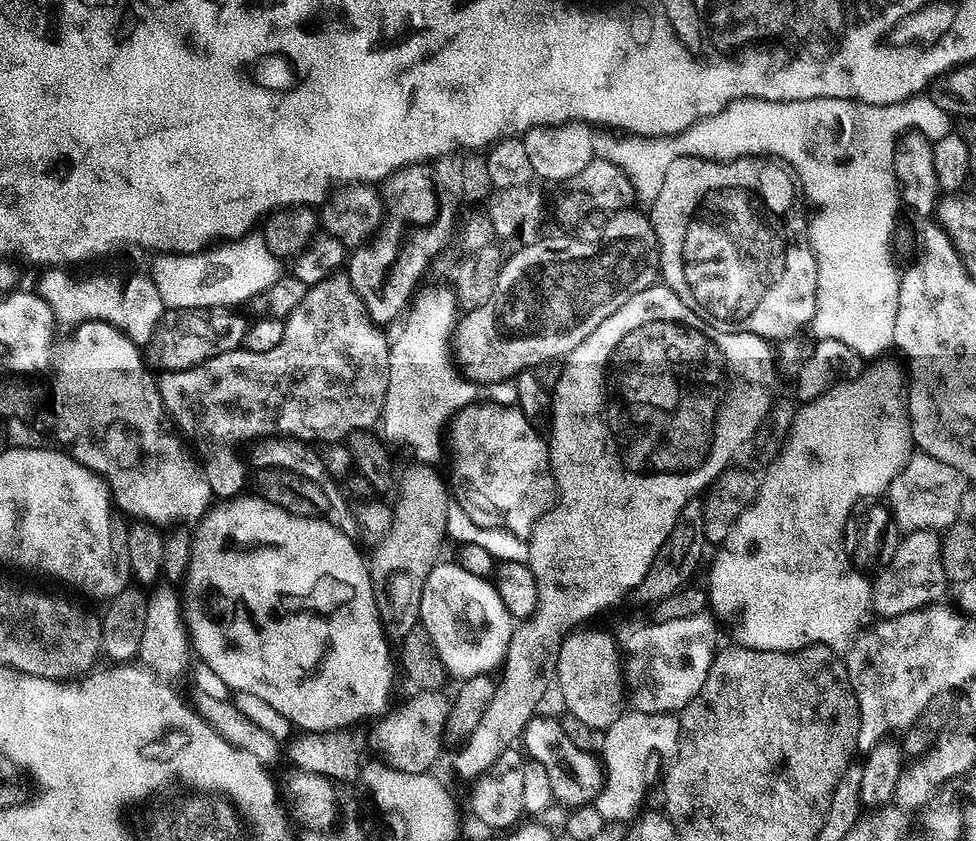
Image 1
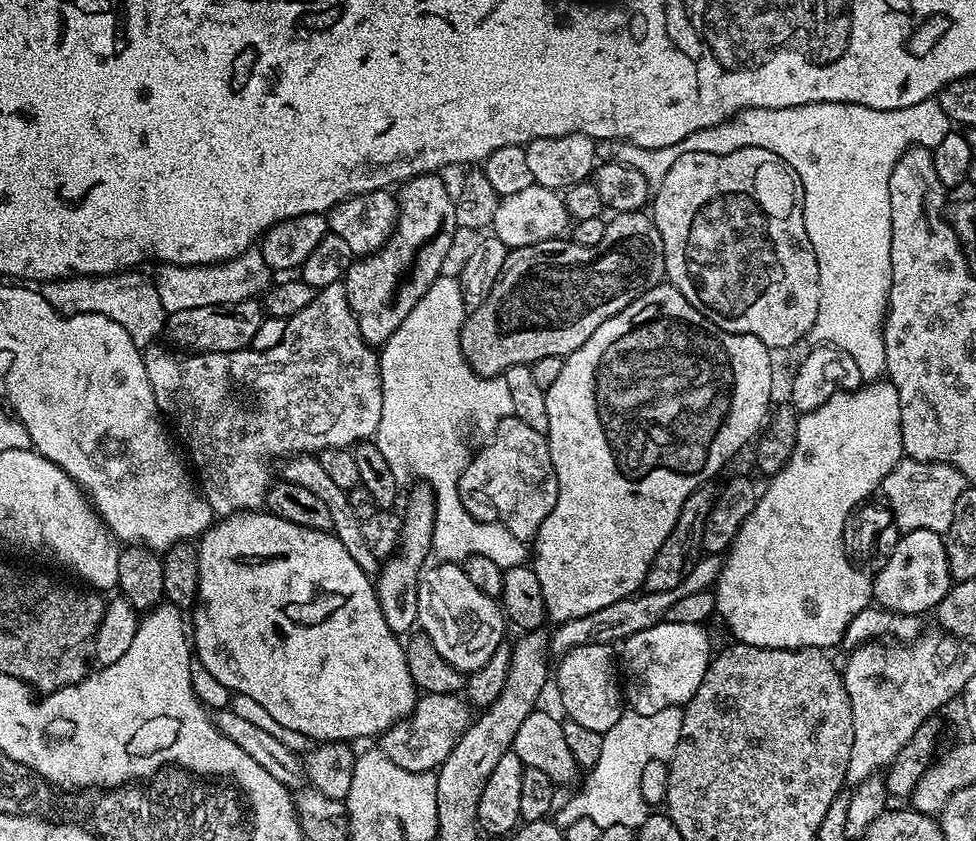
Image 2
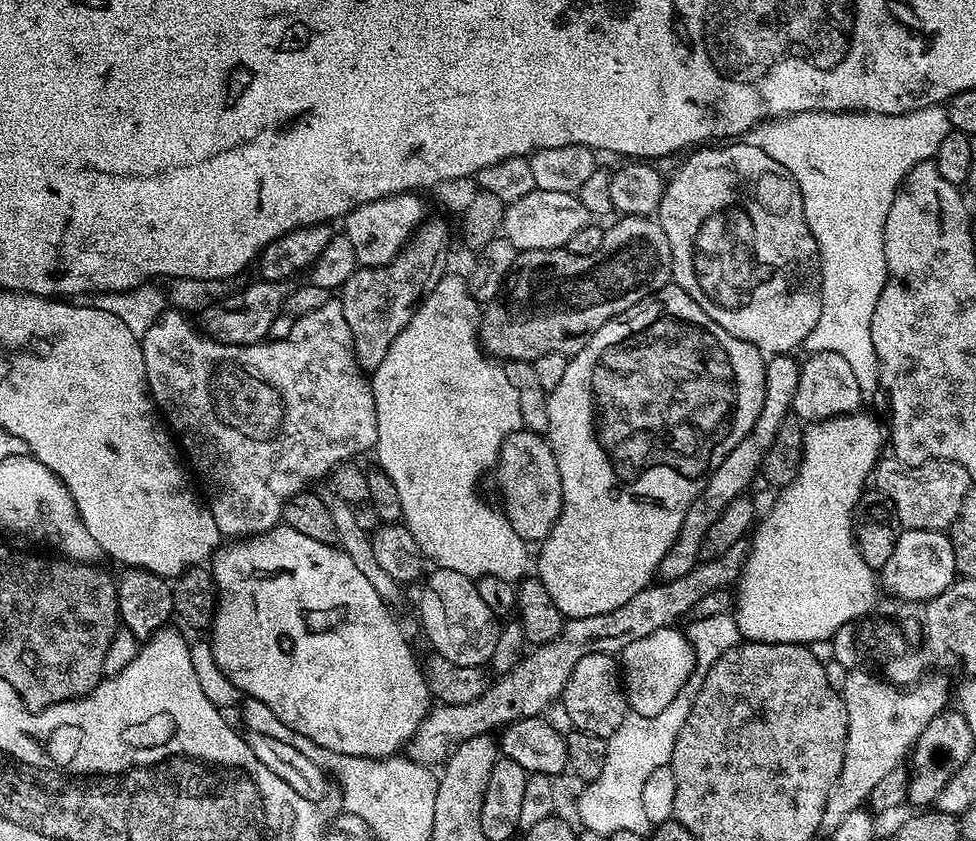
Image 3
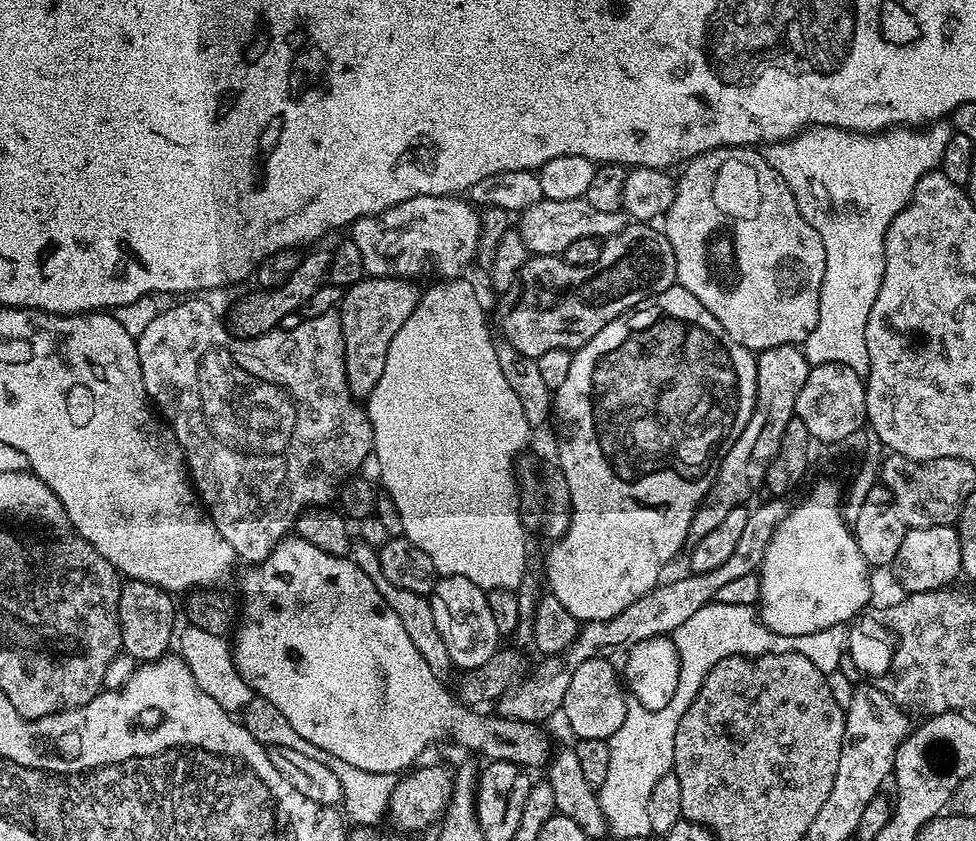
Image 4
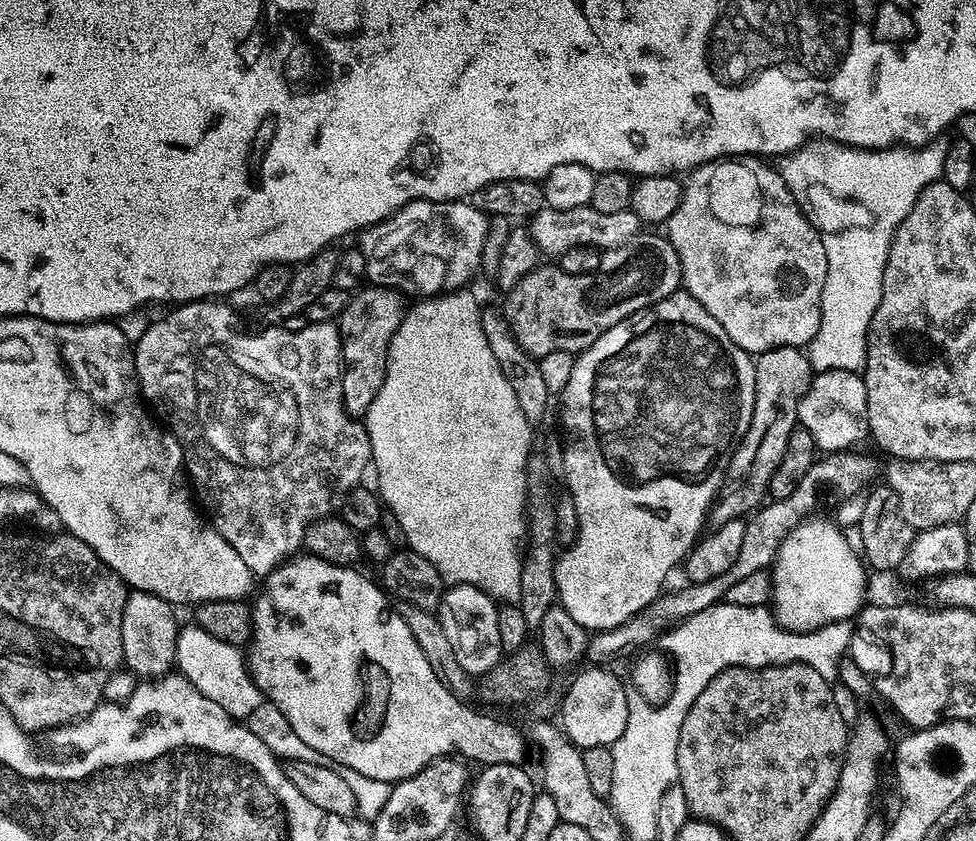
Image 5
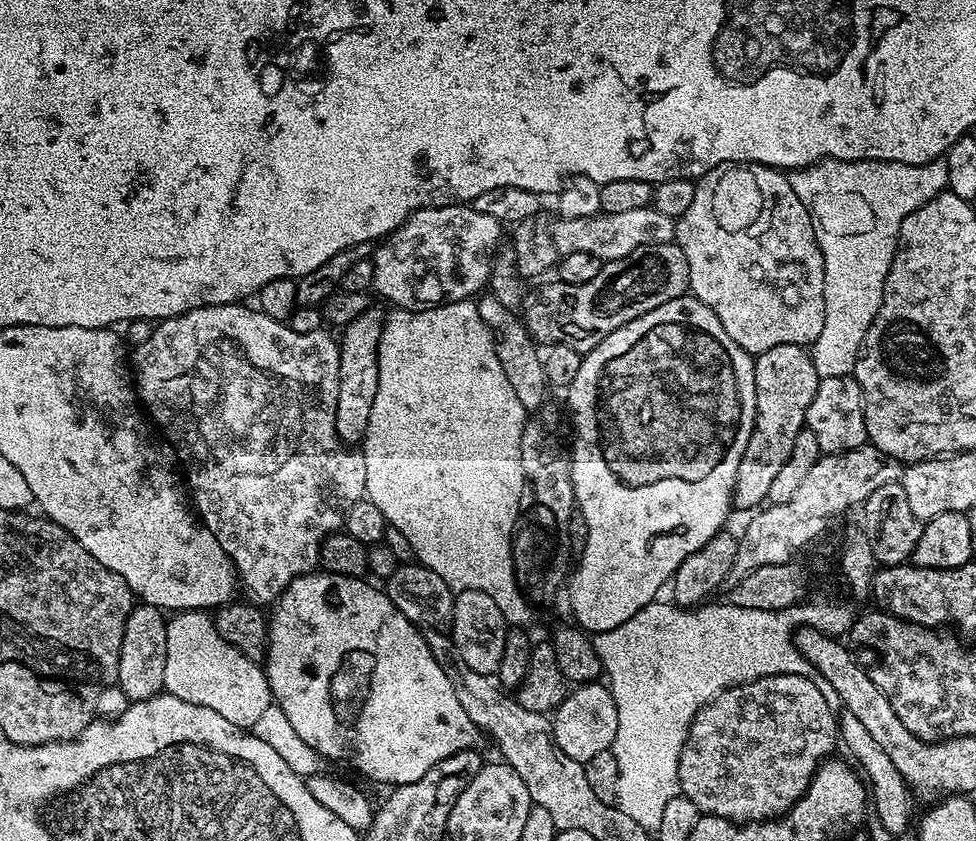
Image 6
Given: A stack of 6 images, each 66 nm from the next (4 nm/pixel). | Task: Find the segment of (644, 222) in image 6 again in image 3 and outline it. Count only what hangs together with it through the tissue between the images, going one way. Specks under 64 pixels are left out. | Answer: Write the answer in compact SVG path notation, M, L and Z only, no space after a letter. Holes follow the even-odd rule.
M537 188L535 192L526 194L526 198L518 198L514 203L507 205L502 235L520 252L550 250L567 246L571 236L589 222L588 211L586 206L582 206L579 195Z

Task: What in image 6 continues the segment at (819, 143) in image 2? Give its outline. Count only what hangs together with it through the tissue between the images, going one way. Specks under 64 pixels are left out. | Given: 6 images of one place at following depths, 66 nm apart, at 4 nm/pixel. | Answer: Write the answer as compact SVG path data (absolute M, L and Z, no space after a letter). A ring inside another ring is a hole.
M943 158L925 164L907 164L889 160L820 160L809 168L798 168L787 173L794 194L806 206L816 231L824 259L824 301L826 318L822 334L810 345L810 355L820 378L851 376L856 370L856 359L866 330L874 322L884 297L886 274L896 253L896 239L900 236L900 224L918 206L930 202L948 186L946 162Z

